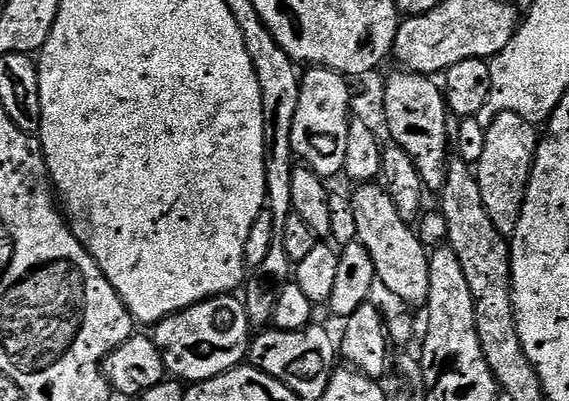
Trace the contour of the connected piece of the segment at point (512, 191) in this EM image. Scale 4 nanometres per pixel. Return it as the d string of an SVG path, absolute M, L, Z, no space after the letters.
M508 112L498 116L486 129L485 150L481 153L481 162L477 166L481 202L485 202L485 210L493 226L497 226L501 235L510 238L517 230L517 222L521 218L521 206L525 202L541 136L540 133L535 133L538 132L536 125Z

